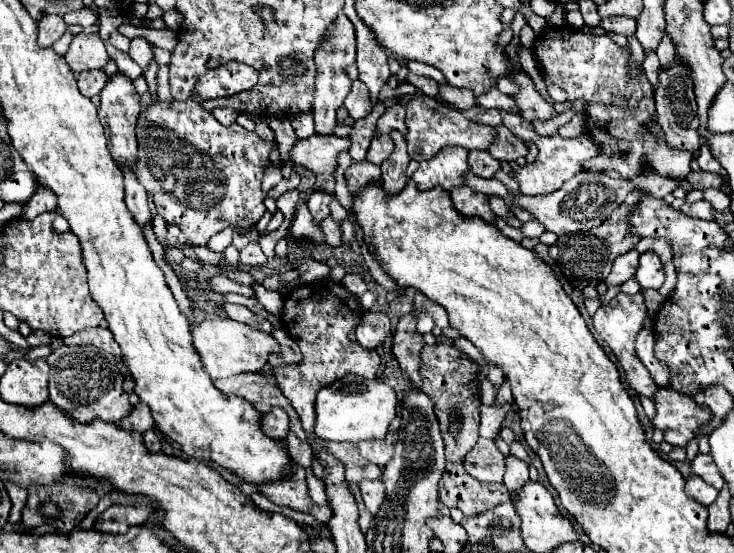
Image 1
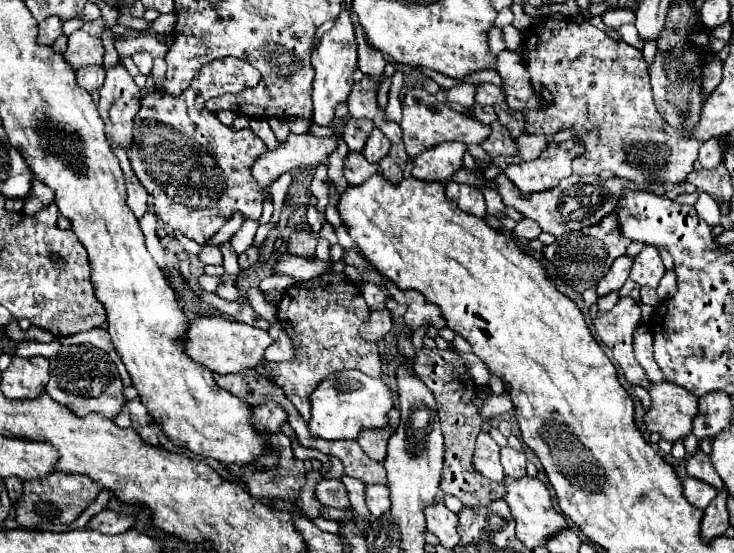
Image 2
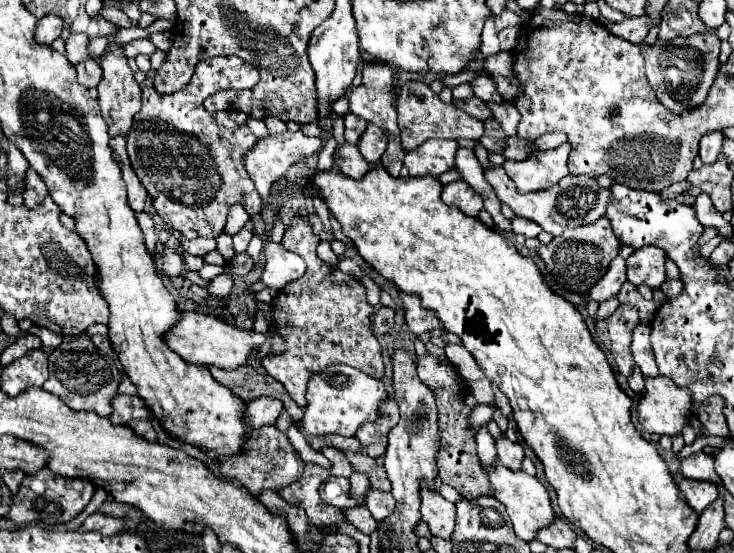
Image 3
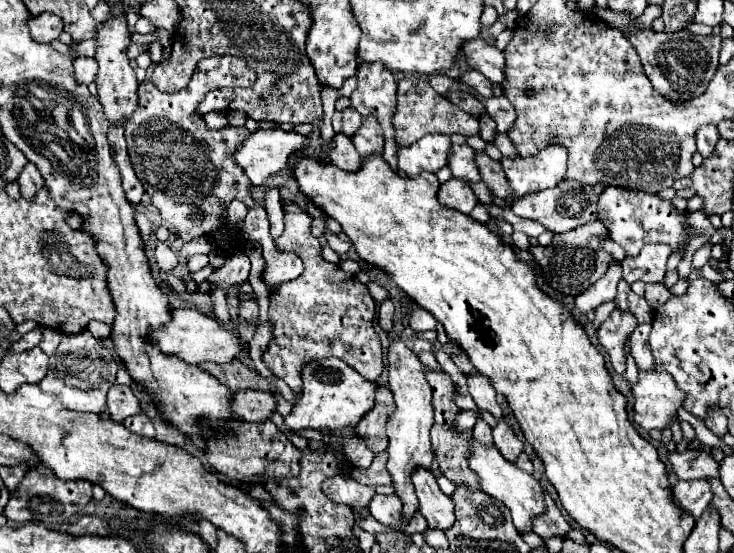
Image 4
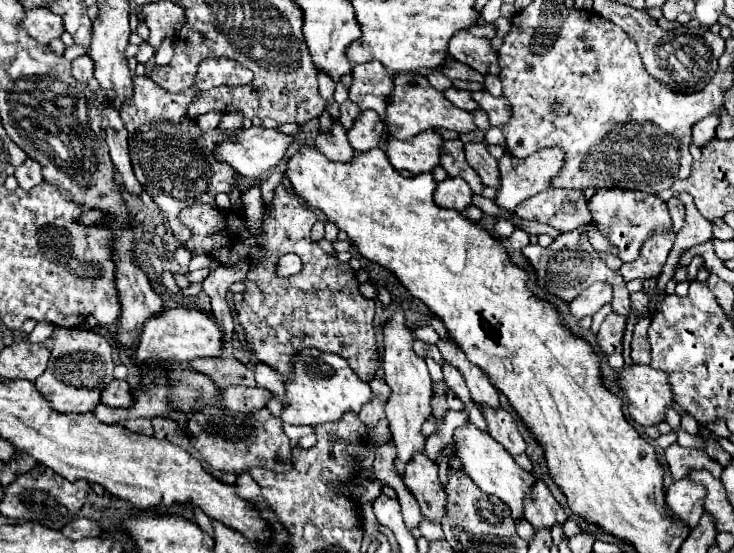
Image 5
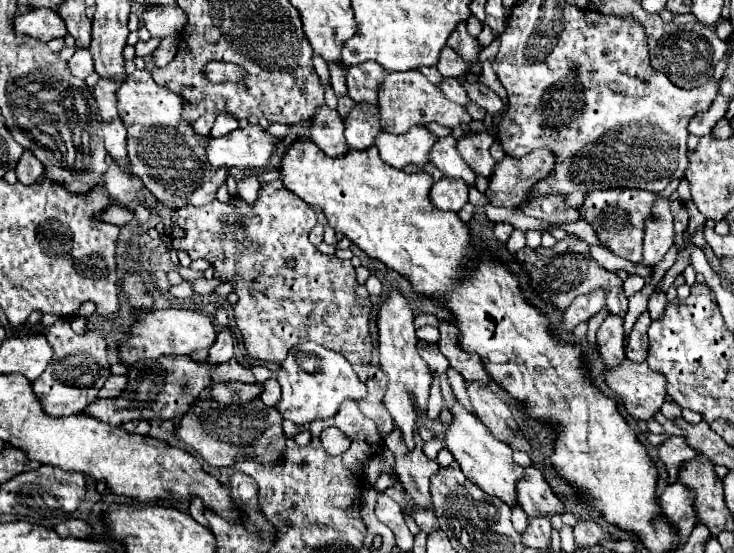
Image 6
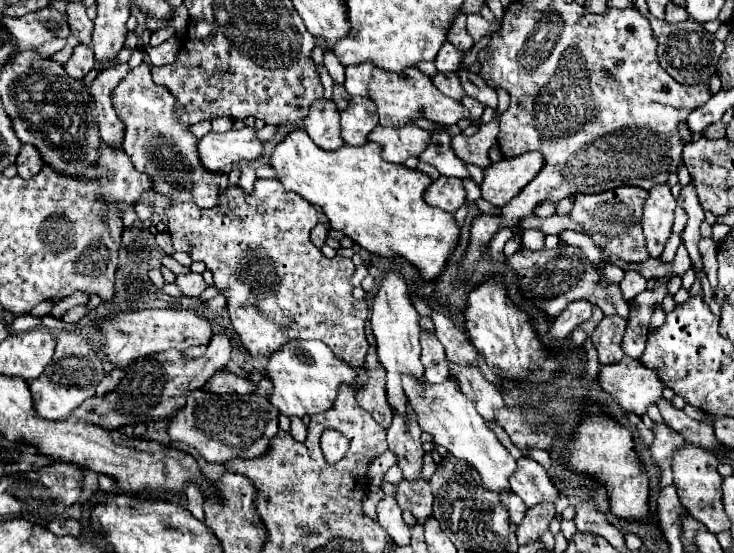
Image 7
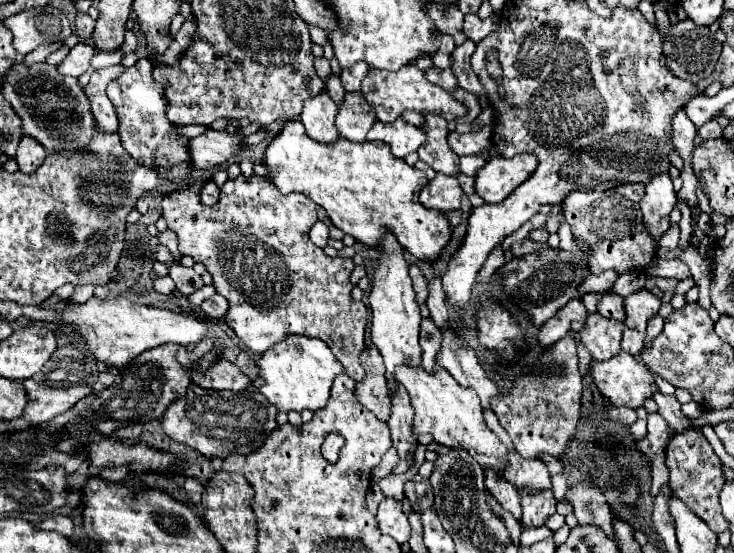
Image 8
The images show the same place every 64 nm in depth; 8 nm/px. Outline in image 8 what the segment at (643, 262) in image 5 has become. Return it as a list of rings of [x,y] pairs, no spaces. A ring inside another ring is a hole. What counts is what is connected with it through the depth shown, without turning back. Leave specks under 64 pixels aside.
[[[668,174],[652,178],[646,184],[646,194],[640,200],[640,210],[644,216],[644,226],[658,248],[662,234],[670,228],[670,212],[676,206],[676,194],[672,190],[672,180]]]

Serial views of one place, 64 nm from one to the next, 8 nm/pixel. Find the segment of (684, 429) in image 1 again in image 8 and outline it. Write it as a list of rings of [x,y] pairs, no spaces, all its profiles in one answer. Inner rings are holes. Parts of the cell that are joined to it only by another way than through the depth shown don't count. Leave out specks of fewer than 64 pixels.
[[[620,352],[612,360],[592,362],[592,378],[600,394],[614,406],[640,408],[658,392],[652,372],[636,358]]]

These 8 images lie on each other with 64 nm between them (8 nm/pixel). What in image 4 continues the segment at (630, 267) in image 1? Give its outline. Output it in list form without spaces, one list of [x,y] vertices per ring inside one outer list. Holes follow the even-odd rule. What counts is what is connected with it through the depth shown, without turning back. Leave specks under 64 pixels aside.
[[[614,260],[608,268],[608,272],[596,282],[592,284],[588,290],[584,290],[580,296],[576,296],[576,308],[580,312],[588,312],[598,308],[602,302],[614,300],[616,296],[616,286],[622,280],[622,266],[618,260]]]

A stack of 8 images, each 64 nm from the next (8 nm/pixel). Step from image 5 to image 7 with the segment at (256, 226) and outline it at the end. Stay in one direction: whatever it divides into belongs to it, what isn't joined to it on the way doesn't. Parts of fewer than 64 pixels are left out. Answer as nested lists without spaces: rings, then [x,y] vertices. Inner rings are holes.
[[[242,166],[242,176],[240,176],[240,184],[238,184],[238,186],[240,186],[244,192],[252,194],[252,190],[254,190],[254,180],[256,180],[254,168],[250,168],[250,166]]]

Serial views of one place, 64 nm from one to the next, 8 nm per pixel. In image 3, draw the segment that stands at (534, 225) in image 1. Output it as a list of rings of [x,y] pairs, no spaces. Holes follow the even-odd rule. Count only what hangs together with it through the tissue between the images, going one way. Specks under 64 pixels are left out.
[[[514,218],[512,220],[512,230],[514,230],[514,234],[522,234],[526,238],[534,238],[542,232],[542,228],[536,222],[526,220],[526,218]]]

